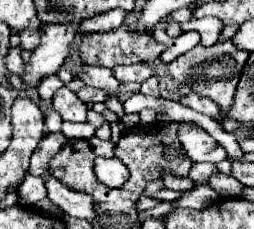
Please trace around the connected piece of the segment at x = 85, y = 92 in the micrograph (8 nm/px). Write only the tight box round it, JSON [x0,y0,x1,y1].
[76,86,108,104]

